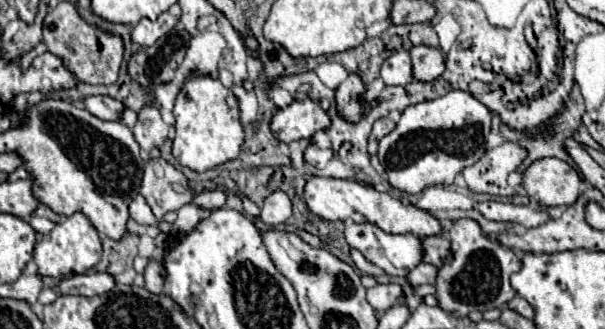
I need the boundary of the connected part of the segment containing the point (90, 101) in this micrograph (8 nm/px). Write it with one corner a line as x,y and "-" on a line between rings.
88,96
88,98
84,98
82,104
90,114
94,114
96,118
102,118
102,120
118,120
120,110
124,108
122,102
108,98
108,96

